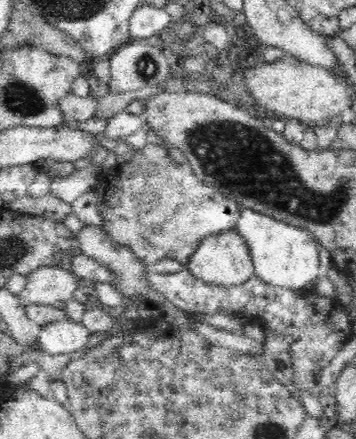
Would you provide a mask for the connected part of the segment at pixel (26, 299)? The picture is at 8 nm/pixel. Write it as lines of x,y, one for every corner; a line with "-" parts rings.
61,266
39,268
26,275
26,278
24,290
16,294
17,302
24,308
66,303
74,296
74,291
80,284
73,271
67,271

